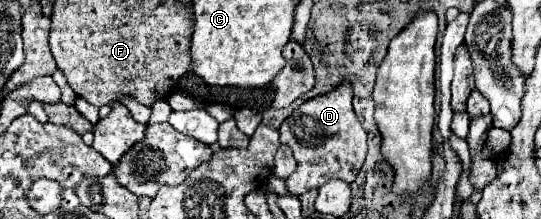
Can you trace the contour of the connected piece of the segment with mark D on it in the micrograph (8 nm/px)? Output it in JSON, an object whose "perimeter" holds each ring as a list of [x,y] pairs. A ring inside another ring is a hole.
{"perimeter":[[[342,84],[336,90],[316,96],[296,108],[280,126],[280,142],[290,146],[296,158],[296,170],[286,178],[290,194],[300,196],[310,188],[320,188],[332,178],[352,182],[366,156],[366,130],[352,110],[352,88]]]}

